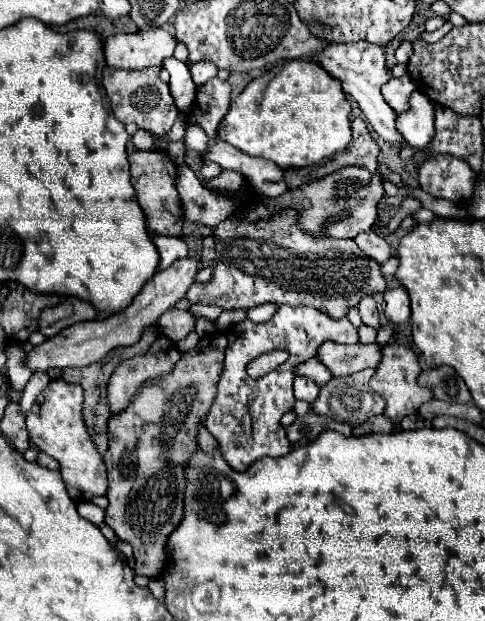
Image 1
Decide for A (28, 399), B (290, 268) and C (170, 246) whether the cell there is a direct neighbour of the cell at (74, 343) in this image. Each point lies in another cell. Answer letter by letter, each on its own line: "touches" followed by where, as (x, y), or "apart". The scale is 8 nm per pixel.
A: touches (41, 371)
B: touches (188, 289)
C: touches (172, 263)

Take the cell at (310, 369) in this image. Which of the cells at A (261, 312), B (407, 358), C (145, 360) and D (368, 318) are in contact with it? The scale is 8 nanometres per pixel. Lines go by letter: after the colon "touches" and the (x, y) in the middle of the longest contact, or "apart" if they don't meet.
A: apart
B: apart
C: apart
D: apart

